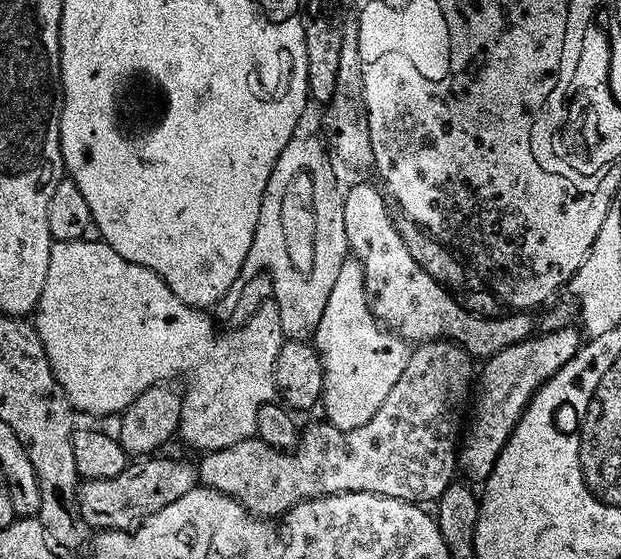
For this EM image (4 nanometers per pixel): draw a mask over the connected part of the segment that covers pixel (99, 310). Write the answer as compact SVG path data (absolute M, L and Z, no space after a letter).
M81 241L79 243L57 243L53 242L52 252L50 253L50 273L46 277L46 289L42 293L42 301L34 316L34 326L42 345L46 349L46 357L52 366L54 377L58 385L66 393L66 397L72 402L73 408L81 416L84 415L116 415L123 416L129 407L138 401L144 393L151 387L158 387L167 384L168 379L180 379L185 375L189 379L188 392L183 392L182 398L184 408L180 414L180 435L192 447L197 447L201 453L215 451L224 451L232 446L238 445L239 442L245 442L247 439L257 438L256 430L258 429L258 413L266 405L277 402L278 392L276 389L276 366L278 365L278 353L282 353L286 338L282 329L282 319L279 316L279 305L275 301L269 301L258 309L258 313L244 327L237 327L229 330L229 335L216 336L216 327L207 319L203 310L195 307L187 307L177 295L171 291L164 280L156 275L148 267L139 267L136 263L131 263L129 259L123 259L119 253L109 247L103 241L97 243L88 243Z

